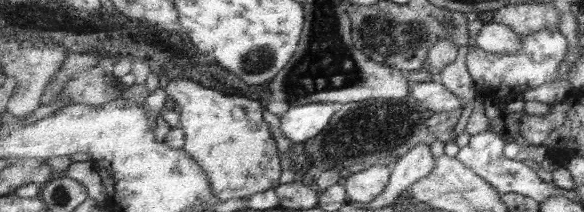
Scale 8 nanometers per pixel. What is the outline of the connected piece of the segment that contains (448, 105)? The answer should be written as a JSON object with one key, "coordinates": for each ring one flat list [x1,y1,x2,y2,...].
{"coordinates":[[434,81,410,83,412,86,412,96,424,108,435,111,436,113,444,113,452,110,458,110,463,107,463,103,454,95,444,84,439,84]]}

